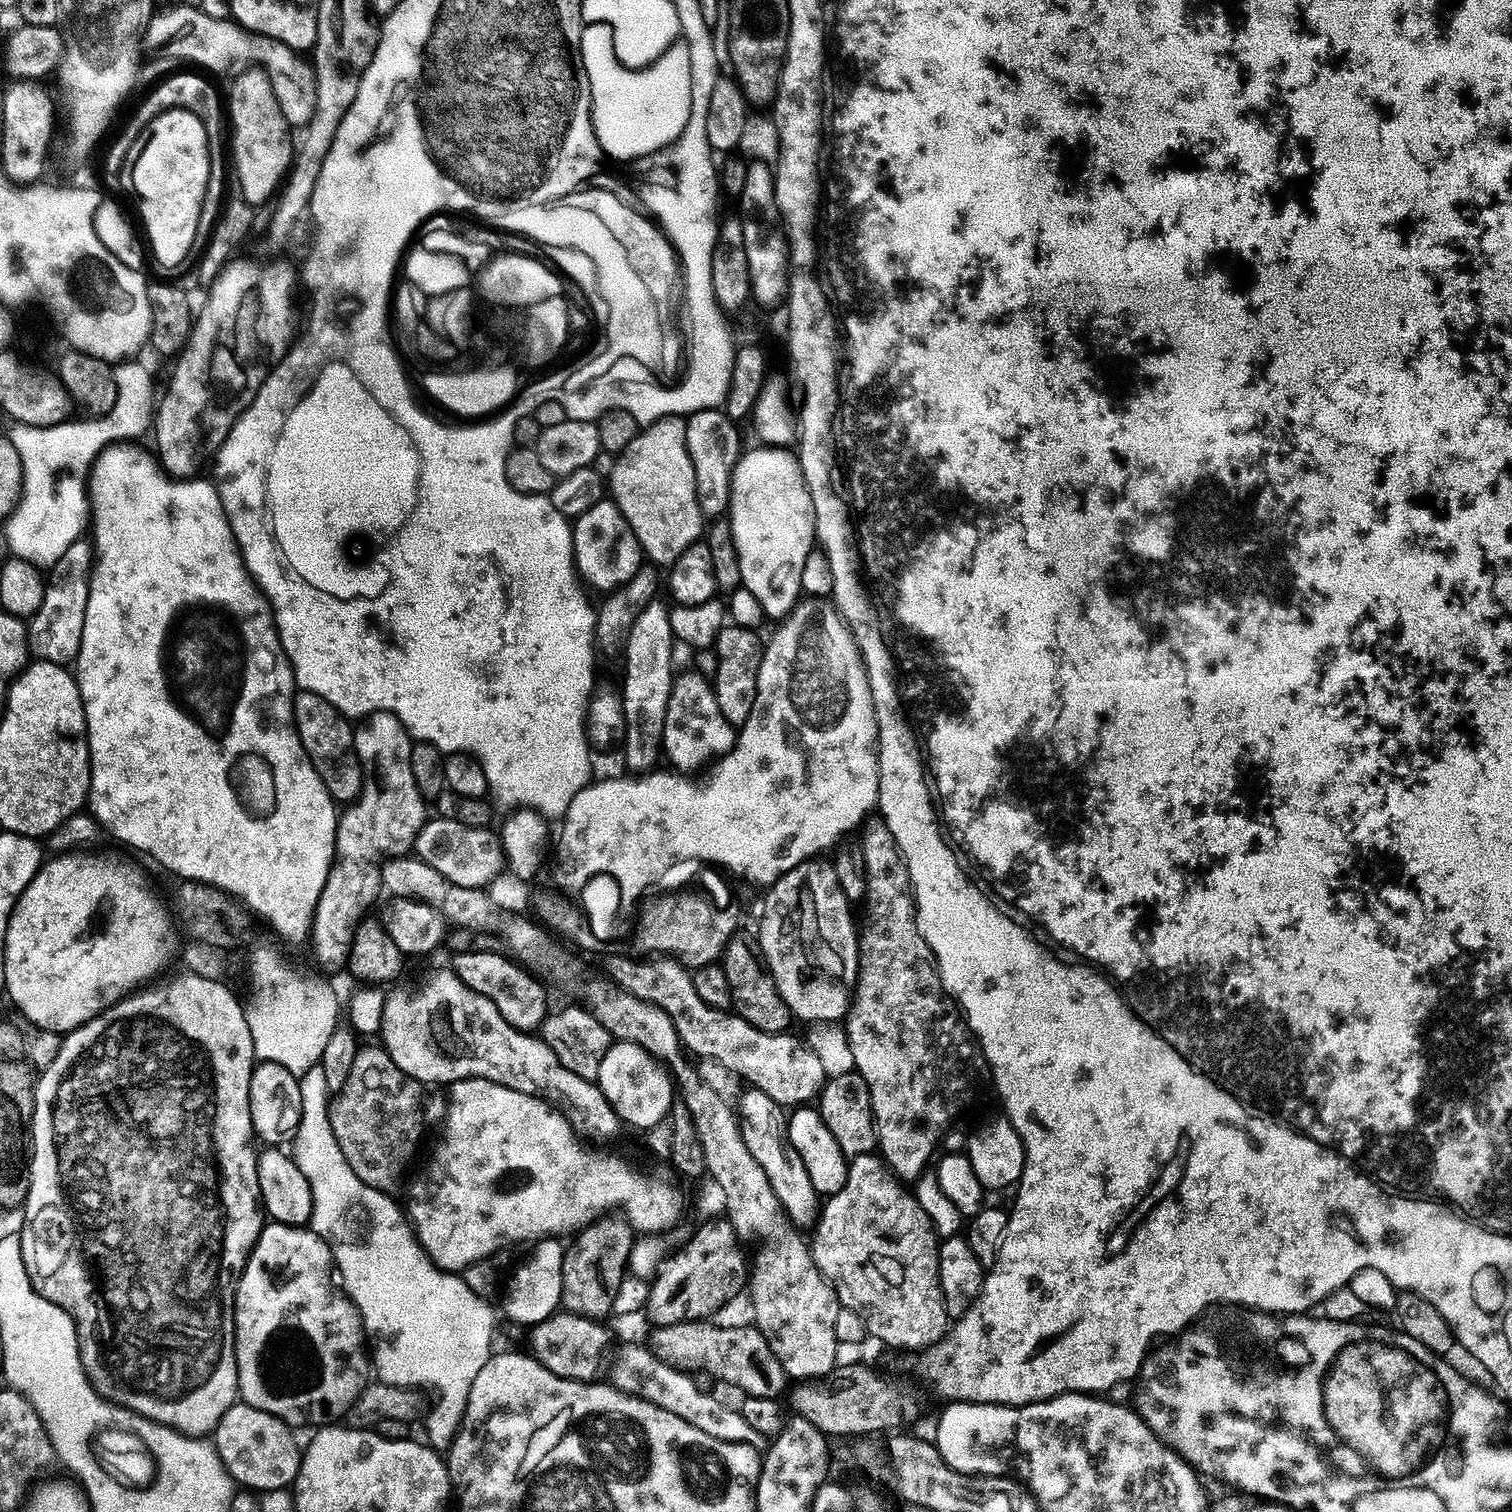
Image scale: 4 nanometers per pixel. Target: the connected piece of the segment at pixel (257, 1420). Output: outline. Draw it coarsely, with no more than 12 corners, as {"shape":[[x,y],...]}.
{"shape":[[237,1402],[214,1443],[237,1485],[284,1490],[302,1455],[293,1429]]}

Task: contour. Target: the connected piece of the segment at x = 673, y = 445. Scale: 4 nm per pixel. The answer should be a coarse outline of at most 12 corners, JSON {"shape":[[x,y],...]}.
{"shape":[[687,419],[641,427],[610,496],[641,549],[683,550],[706,520]]}

